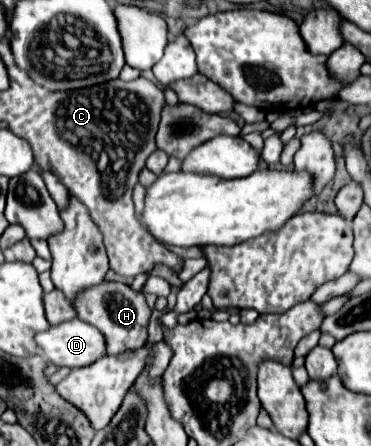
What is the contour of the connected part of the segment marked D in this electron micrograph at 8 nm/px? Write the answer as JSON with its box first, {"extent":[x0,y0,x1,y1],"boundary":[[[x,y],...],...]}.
{"extent":[34,318,104,368],"boundary":[[[74,318],[34,336],[38,354],[56,368],[82,368],[104,356],[104,336],[100,330]]]}

